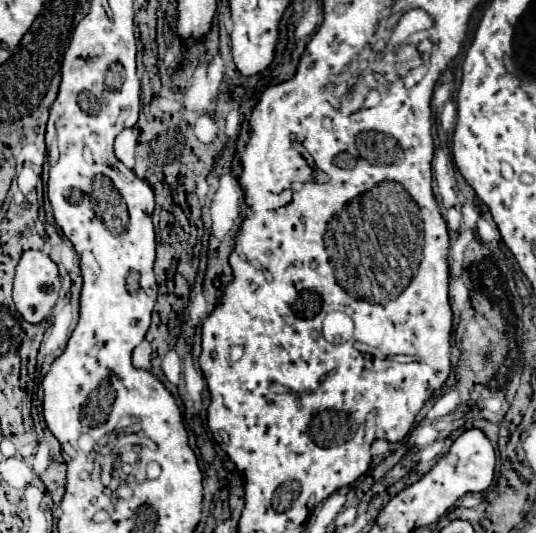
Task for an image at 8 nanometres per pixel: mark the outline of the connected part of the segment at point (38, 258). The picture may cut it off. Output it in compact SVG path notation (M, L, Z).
M26 250L16 266L14 278L14 304L22 318L30 324L40 324L54 308L60 292L60 272L50 256L38 250Z

